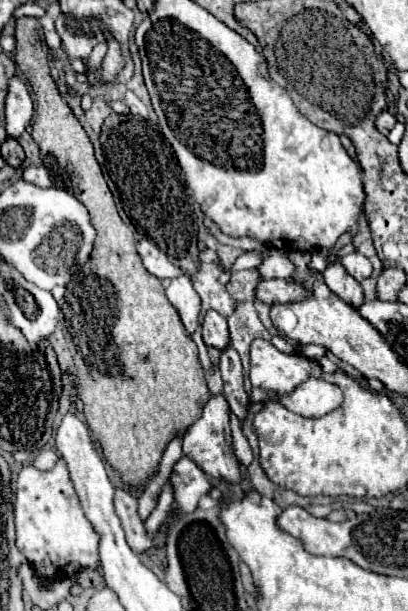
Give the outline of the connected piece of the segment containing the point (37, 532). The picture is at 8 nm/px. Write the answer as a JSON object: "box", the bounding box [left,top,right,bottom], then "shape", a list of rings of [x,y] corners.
{"box":[16,457,98,579],"shape":[[[60,457],[54,469],[40,471],[34,465],[22,467],[16,483],[16,545],[42,579],[66,579],[82,569],[98,569],[98,535],[86,519],[76,495],[66,461]]]}

